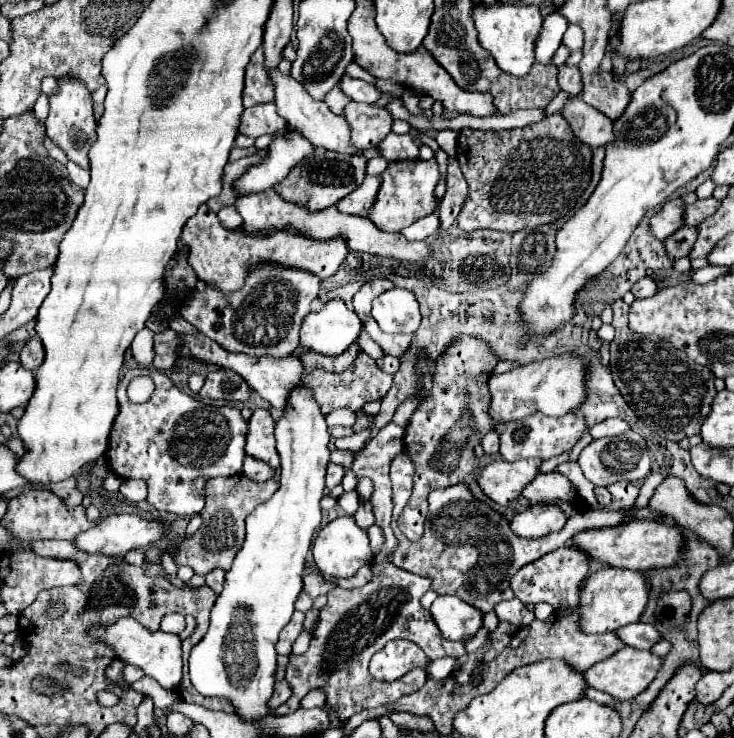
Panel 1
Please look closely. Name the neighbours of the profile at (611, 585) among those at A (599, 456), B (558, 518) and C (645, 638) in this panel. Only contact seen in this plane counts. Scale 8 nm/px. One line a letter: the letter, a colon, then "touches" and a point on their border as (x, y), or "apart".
A: apart
B: apart
C: touches (627, 624)

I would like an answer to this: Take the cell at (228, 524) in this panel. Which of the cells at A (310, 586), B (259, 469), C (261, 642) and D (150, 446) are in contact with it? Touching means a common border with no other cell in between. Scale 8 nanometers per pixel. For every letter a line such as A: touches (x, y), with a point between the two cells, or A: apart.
A: apart
B: touches (255, 480)
C: touches (245, 521)
D: touches (210, 480)

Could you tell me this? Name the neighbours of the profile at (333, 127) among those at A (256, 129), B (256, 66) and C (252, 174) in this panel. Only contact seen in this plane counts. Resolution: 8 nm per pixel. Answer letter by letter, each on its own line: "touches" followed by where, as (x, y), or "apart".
A: touches (280, 115)
B: touches (272, 83)
C: touches (302, 135)

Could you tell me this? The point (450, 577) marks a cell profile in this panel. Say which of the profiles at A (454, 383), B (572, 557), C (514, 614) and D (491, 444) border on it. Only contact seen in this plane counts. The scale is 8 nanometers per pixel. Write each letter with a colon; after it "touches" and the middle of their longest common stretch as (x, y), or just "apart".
A: touches (409, 500)
B: touches (529, 563)
C: touches (502, 600)
D: apart

